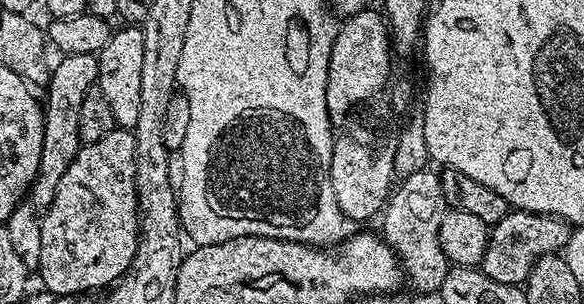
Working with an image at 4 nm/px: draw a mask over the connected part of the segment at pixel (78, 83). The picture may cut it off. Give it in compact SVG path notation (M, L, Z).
M64 54L58 65L52 66L49 84L43 93L43 112L45 126L43 127L43 155L39 155L39 171L27 194L28 204L38 211L51 207L55 199L55 190L63 180L63 171L71 167L75 155L79 155L82 144L79 139L79 107L83 103L83 95L91 91L97 83L99 63L97 54L71 55Z

